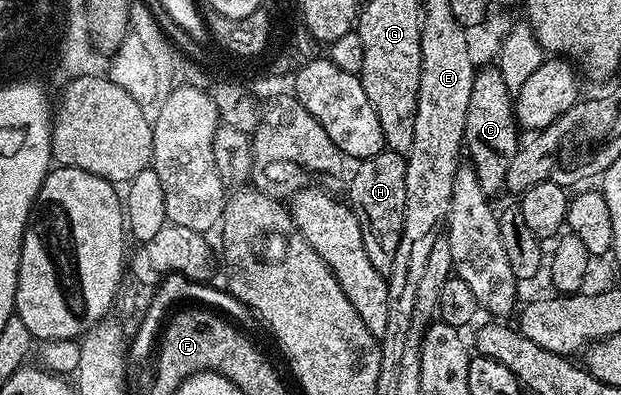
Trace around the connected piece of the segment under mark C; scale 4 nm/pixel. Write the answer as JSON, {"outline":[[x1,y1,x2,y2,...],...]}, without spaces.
{"outline":[[482,66,474,74,471,99,467,101,463,147,467,157,469,153,468,162,479,181,479,189,485,195,496,197,505,191,507,165,511,165,511,157,515,157,519,146,517,131,519,132,519,124,515,114,515,103,499,67]]}

